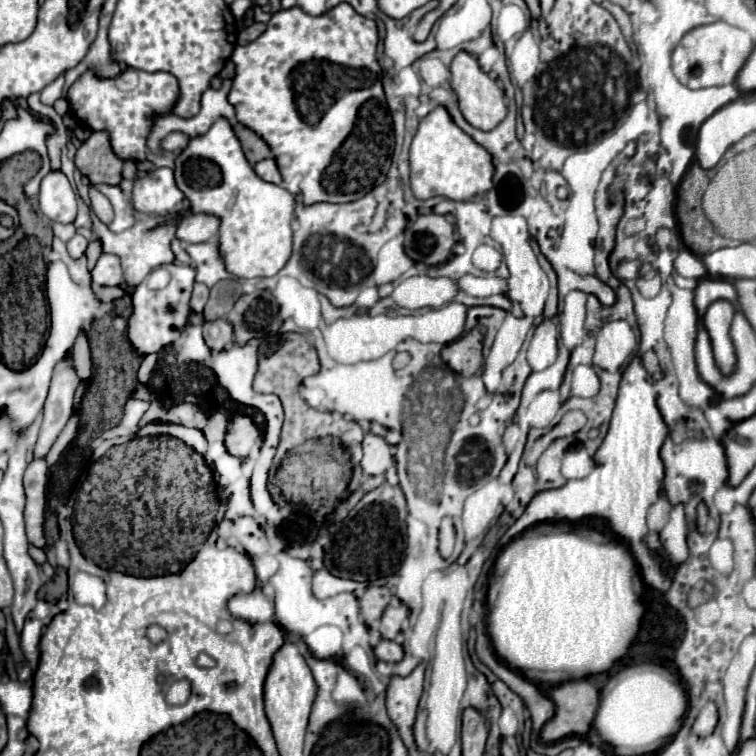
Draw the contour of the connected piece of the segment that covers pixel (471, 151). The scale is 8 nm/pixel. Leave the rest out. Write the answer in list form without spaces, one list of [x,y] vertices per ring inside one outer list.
[[[444,106],[434,108],[420,120],[410,146],[410,186],[416,198],[426,200],[444,196],[448,200],[470,200],[492,188],[492,174],[494,166],[490,154],[480,144],[474,144],[474,140],[452,122]]]

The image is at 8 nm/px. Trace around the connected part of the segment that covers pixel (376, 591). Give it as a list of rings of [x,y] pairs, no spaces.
[[[370,586],[364,596],[360,598],[360,614],[366,622],[380,620],[384,608],[388,606],[388,600],[392,598],[392,592],[388,592],[386,586]]]

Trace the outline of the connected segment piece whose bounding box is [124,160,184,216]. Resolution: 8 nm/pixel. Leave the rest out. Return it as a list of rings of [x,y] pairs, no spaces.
[[[124,162],[124,178],[134,180],[132,206],[142,214],[166,214],[172,212],[182,200],[182,192],[174,184],[174,172],[170,168],[156,168],[148,176],[136,176],[136,164]]]

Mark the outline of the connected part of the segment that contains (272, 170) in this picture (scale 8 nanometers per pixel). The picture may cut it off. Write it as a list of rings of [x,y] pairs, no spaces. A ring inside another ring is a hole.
[[[270,158],[270,160],[262,160],[254,166],[254,172],[266,180],[266,182],[272,182],[272,184],[282,184],[282,178],[280,178],[280,172],[276,168],[276,162]]]

